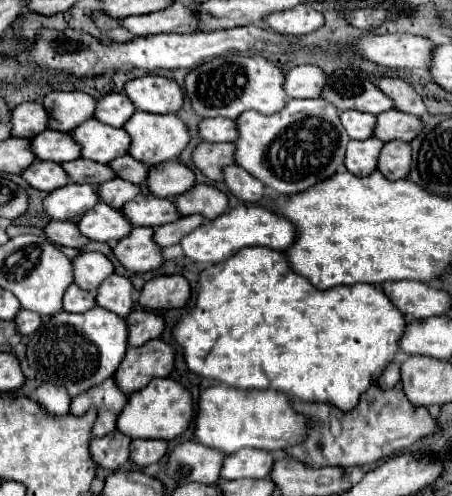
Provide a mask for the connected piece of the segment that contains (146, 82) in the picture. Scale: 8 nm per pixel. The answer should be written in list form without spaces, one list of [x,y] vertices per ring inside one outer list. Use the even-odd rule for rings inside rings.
[[[145,75],[125,83],[125,95],[139,111],[147,113],[177,113],[183,105],[181,87],[159,75]]]

